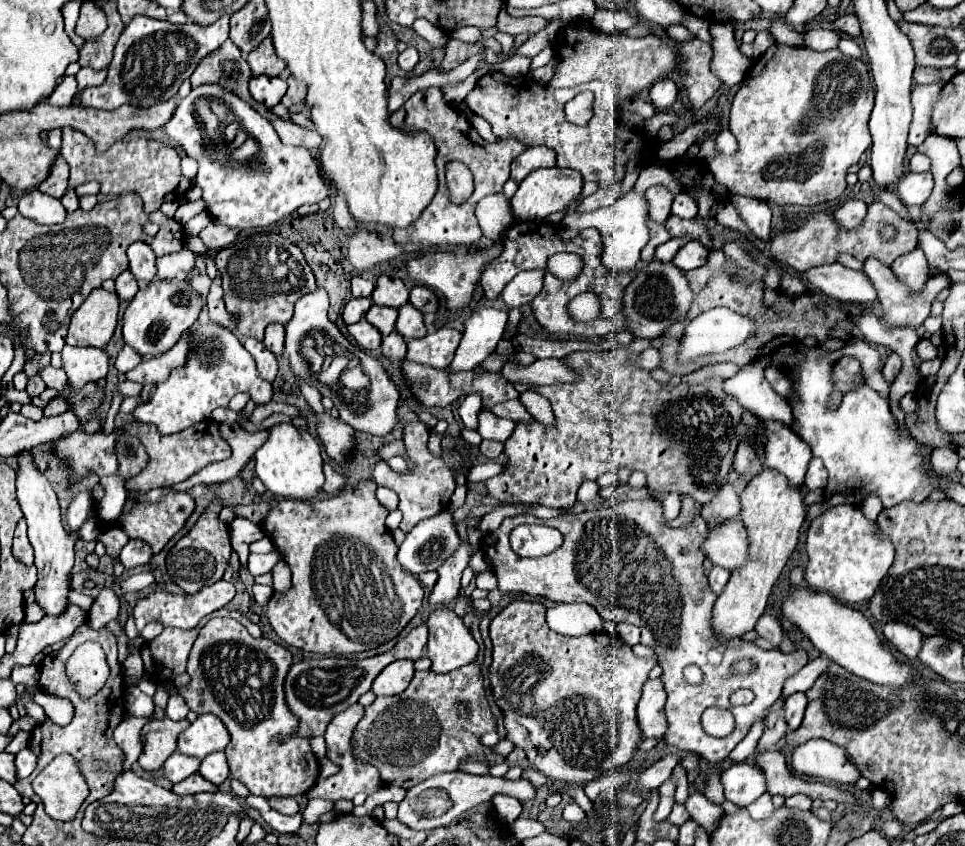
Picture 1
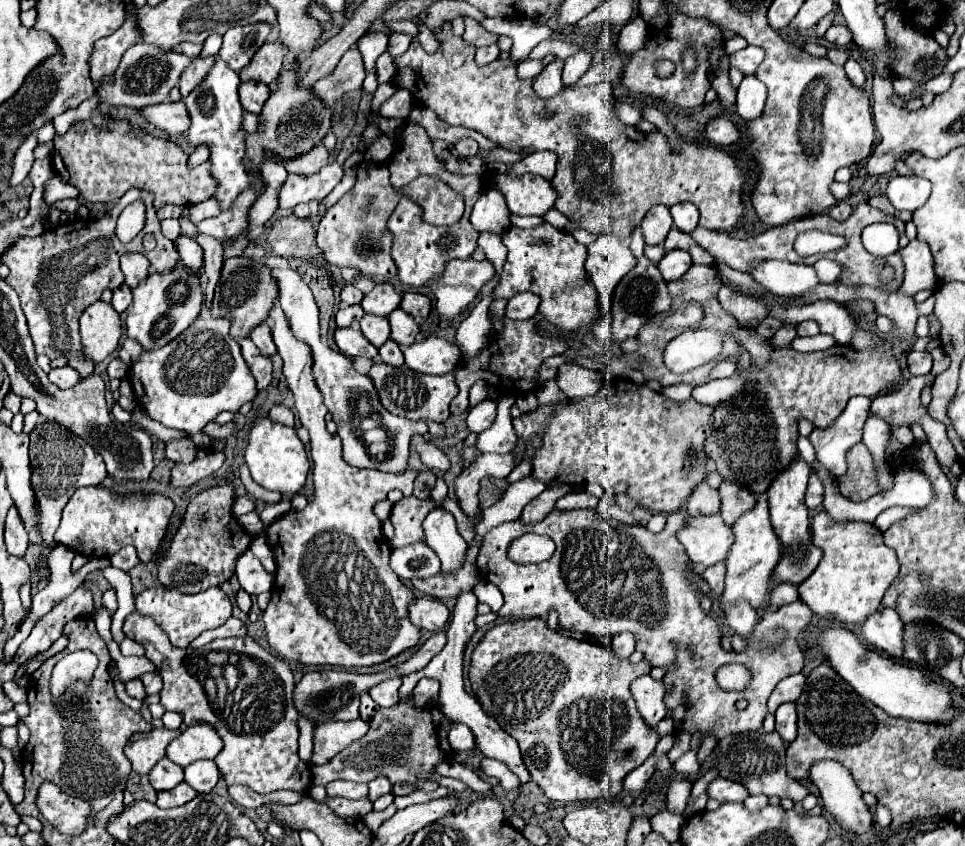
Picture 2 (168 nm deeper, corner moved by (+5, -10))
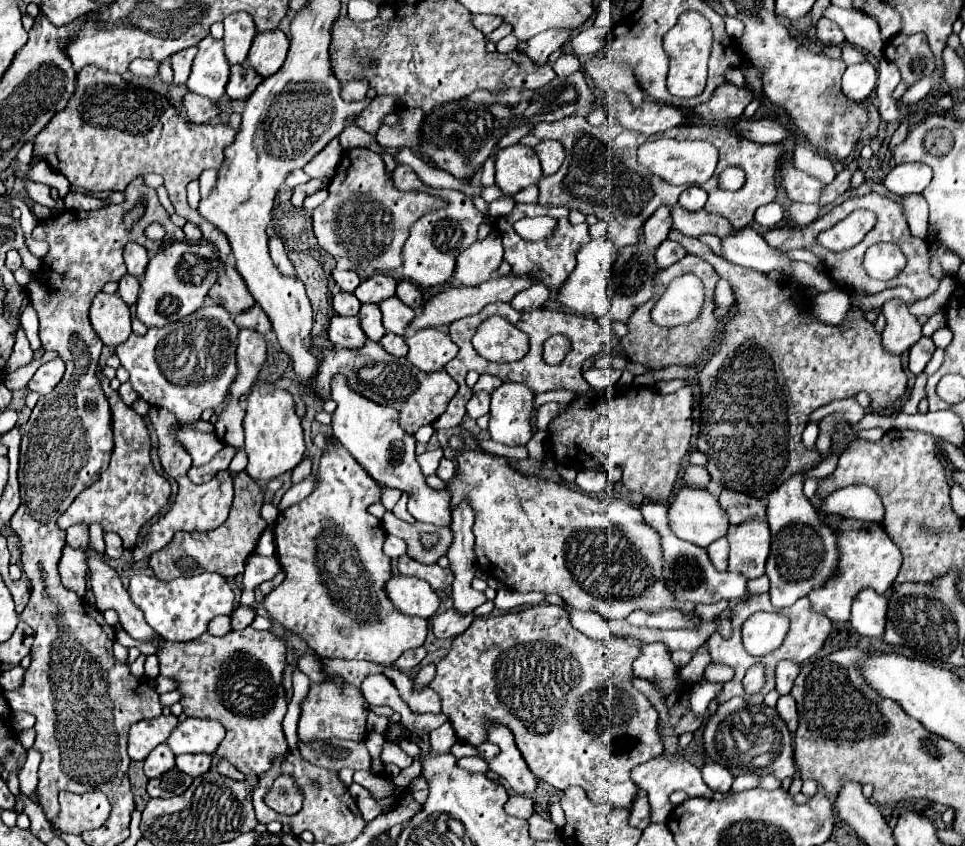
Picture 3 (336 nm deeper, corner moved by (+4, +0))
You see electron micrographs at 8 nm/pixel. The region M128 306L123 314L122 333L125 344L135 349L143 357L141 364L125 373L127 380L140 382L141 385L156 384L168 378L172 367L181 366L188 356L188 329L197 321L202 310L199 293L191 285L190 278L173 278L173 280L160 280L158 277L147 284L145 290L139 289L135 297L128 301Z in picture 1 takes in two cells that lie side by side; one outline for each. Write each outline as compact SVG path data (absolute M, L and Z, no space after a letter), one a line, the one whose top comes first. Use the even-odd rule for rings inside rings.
M155 277L145 290L139 289L128 303L122 318L123 338L125 344L135 349L143 358L160 355L175 346L183 333L197 321L202 310L201 297L191 285L190 278L160 280Z
M183 333L181 339L167 352L152 357L143 358L141 364L125 373L127 380L140 382L141 385L156 384L168 378L172 367L181 366L188 356L188 333Z

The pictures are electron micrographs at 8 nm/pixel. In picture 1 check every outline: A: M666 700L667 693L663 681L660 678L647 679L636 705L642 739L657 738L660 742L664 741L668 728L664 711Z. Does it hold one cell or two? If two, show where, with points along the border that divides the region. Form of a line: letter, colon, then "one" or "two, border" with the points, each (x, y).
A: one

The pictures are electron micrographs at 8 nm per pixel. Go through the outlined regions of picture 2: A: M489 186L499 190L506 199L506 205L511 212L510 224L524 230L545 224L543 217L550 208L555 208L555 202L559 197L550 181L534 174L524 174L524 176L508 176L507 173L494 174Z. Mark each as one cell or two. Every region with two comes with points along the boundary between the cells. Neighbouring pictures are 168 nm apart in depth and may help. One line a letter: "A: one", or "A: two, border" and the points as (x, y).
A: two, border (511, 214), (516, 213), (521, 216), (540, 215), (542, 217)

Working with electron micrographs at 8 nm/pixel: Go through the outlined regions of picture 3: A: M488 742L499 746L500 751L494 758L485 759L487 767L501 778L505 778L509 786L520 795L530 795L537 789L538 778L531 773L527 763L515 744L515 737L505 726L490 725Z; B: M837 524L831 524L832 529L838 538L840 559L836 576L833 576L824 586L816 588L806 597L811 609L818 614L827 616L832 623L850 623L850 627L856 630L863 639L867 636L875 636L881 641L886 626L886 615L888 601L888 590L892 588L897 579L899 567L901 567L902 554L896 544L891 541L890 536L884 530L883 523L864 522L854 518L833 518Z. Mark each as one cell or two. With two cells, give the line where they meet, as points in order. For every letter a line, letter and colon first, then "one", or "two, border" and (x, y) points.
A: one
B: two, border (886, 594), (879, 593), (871, 587), (861, 589), (851, 602), (849, 621)

